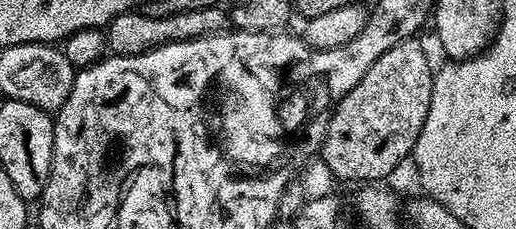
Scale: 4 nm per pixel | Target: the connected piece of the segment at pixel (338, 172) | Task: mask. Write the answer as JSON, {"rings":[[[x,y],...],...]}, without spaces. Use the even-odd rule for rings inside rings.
{"rings":[[[418,39],[397,42],[341,98],[331,112],[327,129],[323,135],[321,157],[323,164],[339,180],[363,180],[359,182],[383,182],[387,175],[402,162],[410,157],[415,150],[415,143],[421,134],[421,126],[425,126],[425,118],[429,114],[429,102],[433,90],[433,67],[427,61],[427,52],[418,44]]]}

